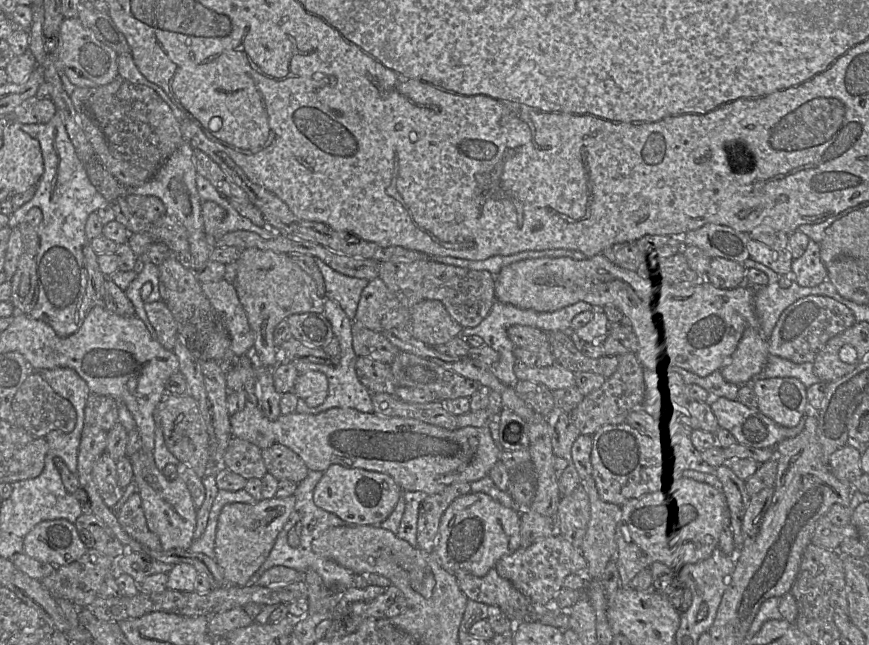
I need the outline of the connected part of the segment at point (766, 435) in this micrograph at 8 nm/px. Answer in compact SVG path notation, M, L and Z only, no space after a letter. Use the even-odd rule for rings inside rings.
M720 397L710 404L720 428L728 430L738 444L753 448L775 448L785 437L799 434L804 415L799 424L787 428L762 414L758 408L748 408L738 400Z

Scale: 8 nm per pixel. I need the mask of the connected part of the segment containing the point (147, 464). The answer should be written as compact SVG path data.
M143 448L130 457L130 462L147 525L159 537L162 550L188 549L194 540L197 509L185 482L179 477L174 480L166 478L155 465L153 452Z

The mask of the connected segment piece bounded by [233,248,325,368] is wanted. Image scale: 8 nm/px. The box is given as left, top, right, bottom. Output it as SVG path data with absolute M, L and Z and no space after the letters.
M248 248L243 250L236 261L237 275L233 284L236 288L238 298L246 312L248 323L254 333L254 346L252 355L256 362L262 366L274 368L280 363L280 352L274 344L274 329L283 320L293 314L323 313L324 299L319 296L315 281L310 275L297 265L289 255L273 250L261 250Z

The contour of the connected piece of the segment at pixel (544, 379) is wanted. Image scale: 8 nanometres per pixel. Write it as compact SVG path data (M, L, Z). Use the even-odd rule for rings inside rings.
M517 360L514 373L519 380L540 382L551 391L575 386L574 373L557 362L548 367L529 367Z

